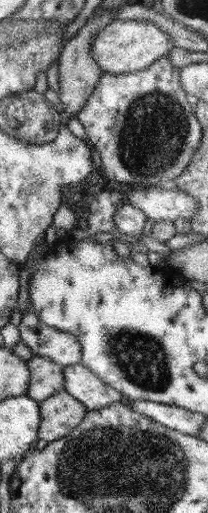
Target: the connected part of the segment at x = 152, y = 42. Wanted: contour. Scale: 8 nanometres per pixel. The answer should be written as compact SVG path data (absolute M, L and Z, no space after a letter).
M115 20L99 29L91 41L91 58L105 73L120 75L144 70L153 61L167 55L175 46L173 38L147 20Z

